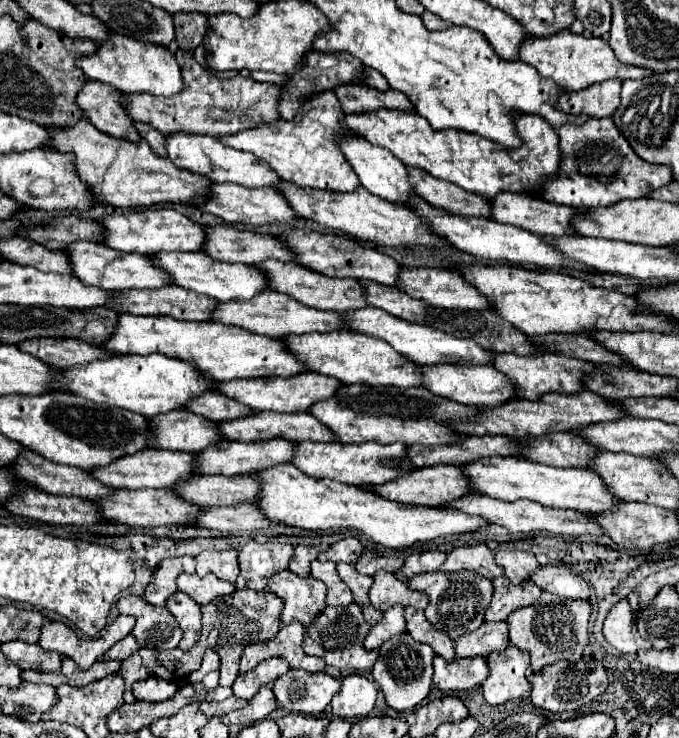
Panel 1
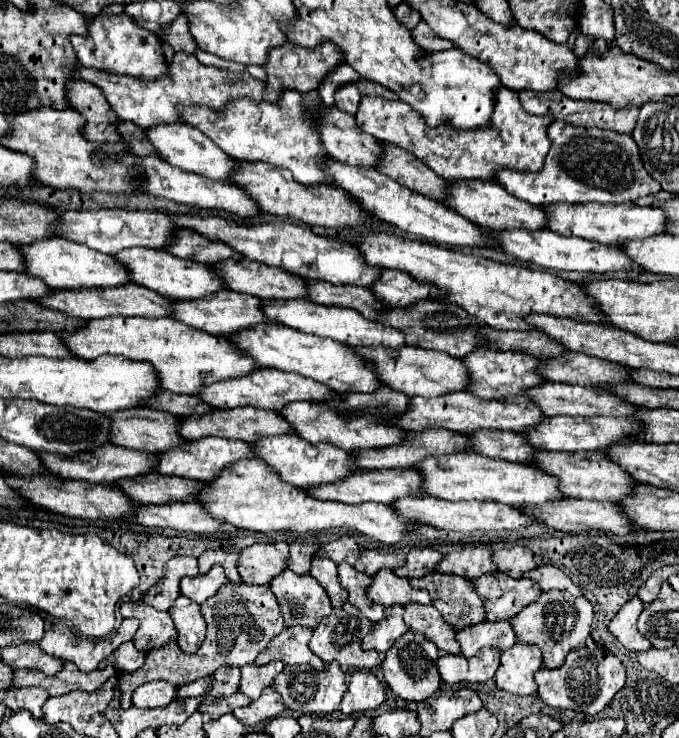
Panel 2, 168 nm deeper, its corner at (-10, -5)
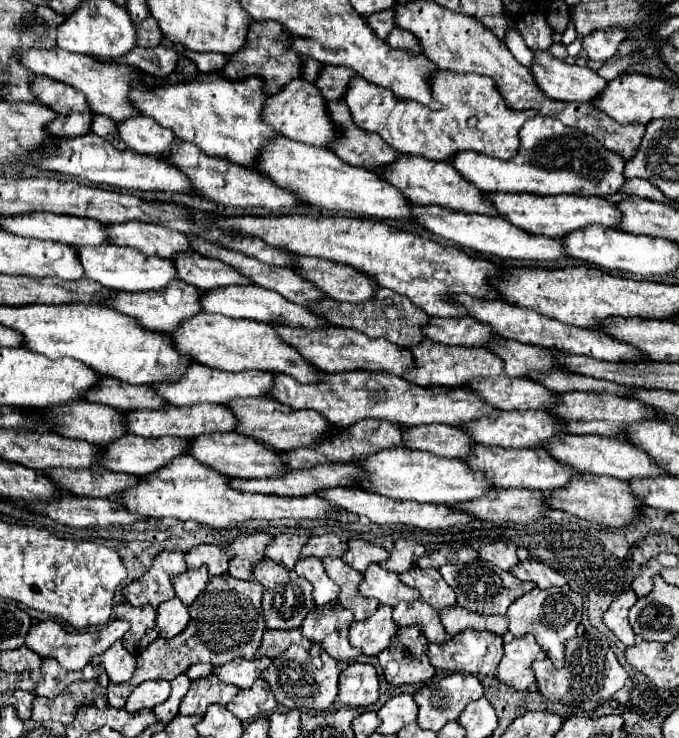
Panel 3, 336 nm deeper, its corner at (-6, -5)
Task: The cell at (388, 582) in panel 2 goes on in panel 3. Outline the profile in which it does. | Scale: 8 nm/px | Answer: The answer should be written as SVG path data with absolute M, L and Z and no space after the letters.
M372 563L364 579L360 583L360 595L362 597L372 597L380 605L398 605L400 601L414 601L418 599L418 591L404 585L396 573L382 569L378 563Z

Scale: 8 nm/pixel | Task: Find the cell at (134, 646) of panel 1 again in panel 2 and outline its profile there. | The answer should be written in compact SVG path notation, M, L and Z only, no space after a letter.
M132 641L122 643L122 645L108 657L108 663L112 663L118 673L122 673L122 671L136 671L136 669L140 669L140 667L144 665L144 661L145 653L140 653L140 651L132 645Z

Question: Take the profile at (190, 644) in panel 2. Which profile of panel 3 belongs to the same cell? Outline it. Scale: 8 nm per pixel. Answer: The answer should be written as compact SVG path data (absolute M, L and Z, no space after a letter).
M178 597L168 599L164 605L160 605L156 609L158 637L164 637L164 639L176 637L178 633L182 633L186 629L188 619L190 619L188 607L184 607Z

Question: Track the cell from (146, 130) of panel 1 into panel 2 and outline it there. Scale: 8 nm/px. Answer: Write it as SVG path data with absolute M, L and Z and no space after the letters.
M122 121L122 125L118 129L120 129L120 135L122 135L122 143L130 145L132 151L136 151L140 155L158 155L154 145L148 143L146 131L140 129L138 125L134 125L130 121Z

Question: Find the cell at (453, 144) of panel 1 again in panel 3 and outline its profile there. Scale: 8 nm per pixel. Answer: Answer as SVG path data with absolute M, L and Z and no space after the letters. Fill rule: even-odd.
M434 71L427 82L432 88L434 101L442 105L440 109L430 109L416 101L402 101L392 91L372 85L358 75L350 79L344 101L358 127L378 133L392 149L404 155L422 155L432 161L446 161L458 151L476 151L498 159L510 159L518 153L518 131L536 113L508 109L492 79L478 73ZM470 117L478 119L476 127L468 127Z

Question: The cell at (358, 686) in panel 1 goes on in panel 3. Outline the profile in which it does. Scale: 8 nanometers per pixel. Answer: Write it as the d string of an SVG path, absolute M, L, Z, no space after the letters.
M350 663L340 673L338 701L346 707L368 707L378 701L378 675L368 663Z

